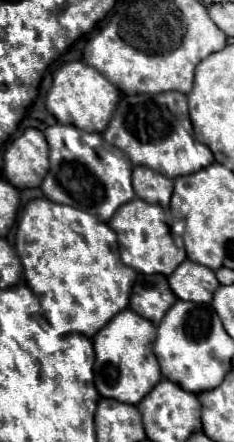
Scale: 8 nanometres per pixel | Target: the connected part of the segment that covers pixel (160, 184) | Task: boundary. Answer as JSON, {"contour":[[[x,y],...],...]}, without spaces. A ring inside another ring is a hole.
{"contour":[[[145,166],[133,168],[133,190],[135,194],[149,202],[149,204],[161,204],[163,208],[169,206],[169,198],[173,194],[173,180],[161,176],[159,172],[153,172]]]}

